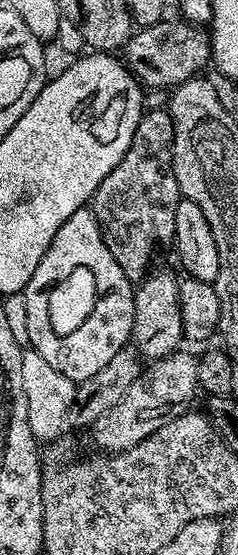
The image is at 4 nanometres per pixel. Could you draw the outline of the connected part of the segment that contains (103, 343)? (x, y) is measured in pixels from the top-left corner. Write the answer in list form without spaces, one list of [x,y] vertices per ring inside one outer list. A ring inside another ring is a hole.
[[[90,209],[74,212],[64,222],[62,229],[54,233],[54,241],[50,241],[50,249],[42,257],[38,269],[34,269],[34,277],[25,285],[22,295],[24,299],[24,319],[28,322],[28,339],[31,350],[36,351],[52,368],[58,369],[62,377],[70,377],[70,381],[77,385],[85,383],[98,369],[102,369],[114,358],[118,349],[129,346],[134,335],[134,313],[136,312],[136,292],[133,280],[122,273],[118,261],[110,253],[104,243],[98,221]],[[62,287],[62,296],[70,297],[76,308],[69,313],[68,319],[60,319],[55,323],[48,316],[48,307],[58,303],[56,289]]]

